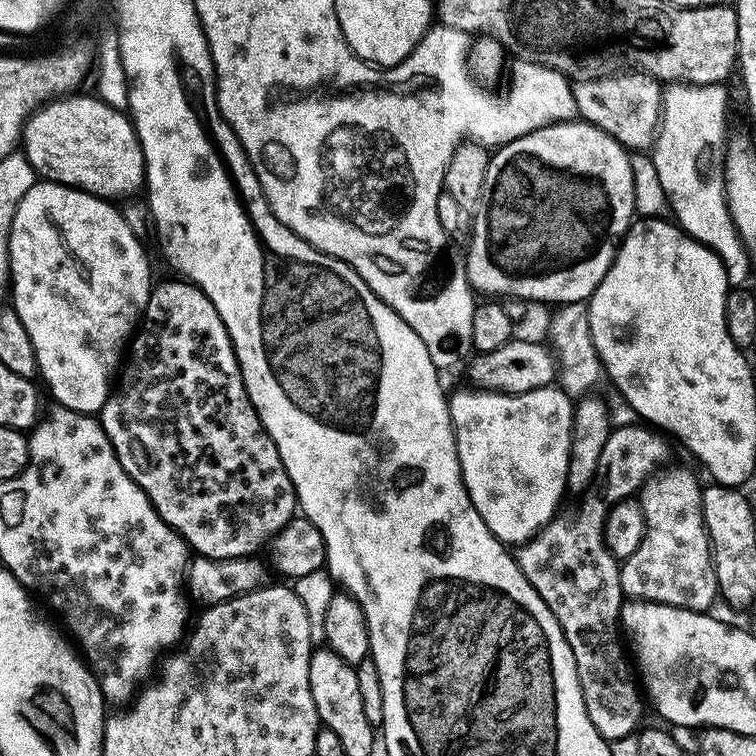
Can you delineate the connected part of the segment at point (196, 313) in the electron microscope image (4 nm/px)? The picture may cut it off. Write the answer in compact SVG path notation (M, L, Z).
M175 279L169 284L157 283L153 287L152 293L148 296L148 304L142 313L142 327L138 334L133 335L130 340L130 348L136 351L136 357L128 365L126 365L127 363L123 365L123 368L125 367L124 373L122 373L123 368L119 373L121 382L128 384L130 391L140 395L136 400L136 417L129 422L128 428L124 428L124 396L120 392L113 391L103 408L100 409L98 419L104 425L104 433L110 438L118 462L126 470L126 474L148 495L148 500L156 508L156 513L183 538L193 553L212 560L251 557L253 554L259 553L259 548L268 539L271 541L276 533L283 530L292 521L293 516L297 515L296 491L286 474L286 466L282 466L278 446L274 446L270 434L264 429L258 418L256 407L253 406L246 394L244 383L240 377L240 367L234 354L232 339L218 314L218 310L214 310L210 298L206 298L206 294L201 288L196 287L191 282L185 282L183 279Z

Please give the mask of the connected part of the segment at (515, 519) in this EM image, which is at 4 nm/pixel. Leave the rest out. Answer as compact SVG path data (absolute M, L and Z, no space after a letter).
M558 386L531 388L529 392L486 392L467 390L448 396L448 413L452 419L452 429L456 439L456 453L460 463L460 473L468 491L474 510L486 522L488 529L505 546L519 546L535 536L549 520L538 512L538 460L544 460L544 450L536 450L536 410L538 414L548 414L550 418L560 416L558 422L566 422L566 414L573 414L574 400Z

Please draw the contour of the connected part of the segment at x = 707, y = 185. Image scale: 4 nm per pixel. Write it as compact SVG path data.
M673 83L672 92L665 91L662 96L662 123L659 125L650 159L654 162L654 170L658 170L658 180L662 182L662 190L668 199L671 215L676 215L675 223L693 240L711 248L724 264L724 273L728 275L729 285L740 286L748 276L750 252L736 233L732 216L728 212L728 201L724 198L724 115L728 112L728 92L724 87L723 83Z

